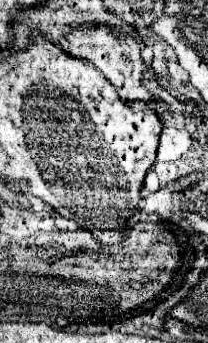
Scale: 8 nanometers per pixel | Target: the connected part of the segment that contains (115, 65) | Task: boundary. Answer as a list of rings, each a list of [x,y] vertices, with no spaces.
[[[79,24],[71,28],[71,32],[65,38],[69,44],[69,54],[91,60],[103,72],[103,76],[107,76],[107,80],[115,86],[124,103],[131,104],[133,100],[145,102],[151,100],[151,94],[145,88],[141,88],[141,74],[147,70],[147,66],[139,56],[139,44],[135,42],[135,38],[107,24]]]

